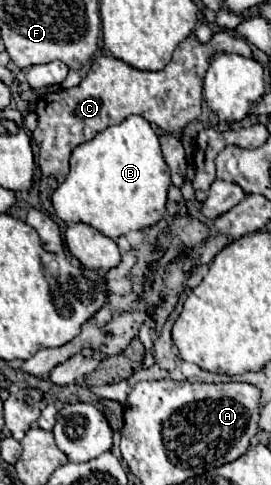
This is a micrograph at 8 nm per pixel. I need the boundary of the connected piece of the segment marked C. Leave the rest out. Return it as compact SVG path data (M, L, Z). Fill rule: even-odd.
M217 31L207 45L197 43L195 35L189 35L177 45L173 59L165 65L165 69L155 73L133 69L111 55L97 55L87 77L77 87L43 95L35 105L39 125L31 137L39 147L41 173L45 177L67 175L67 163L73 147L93 139L105 127L121 123L127 115L141 115L165 133L179 133L201 113L201 81L213 53L239 53L243 57L251 57L251 45L231 31Z

